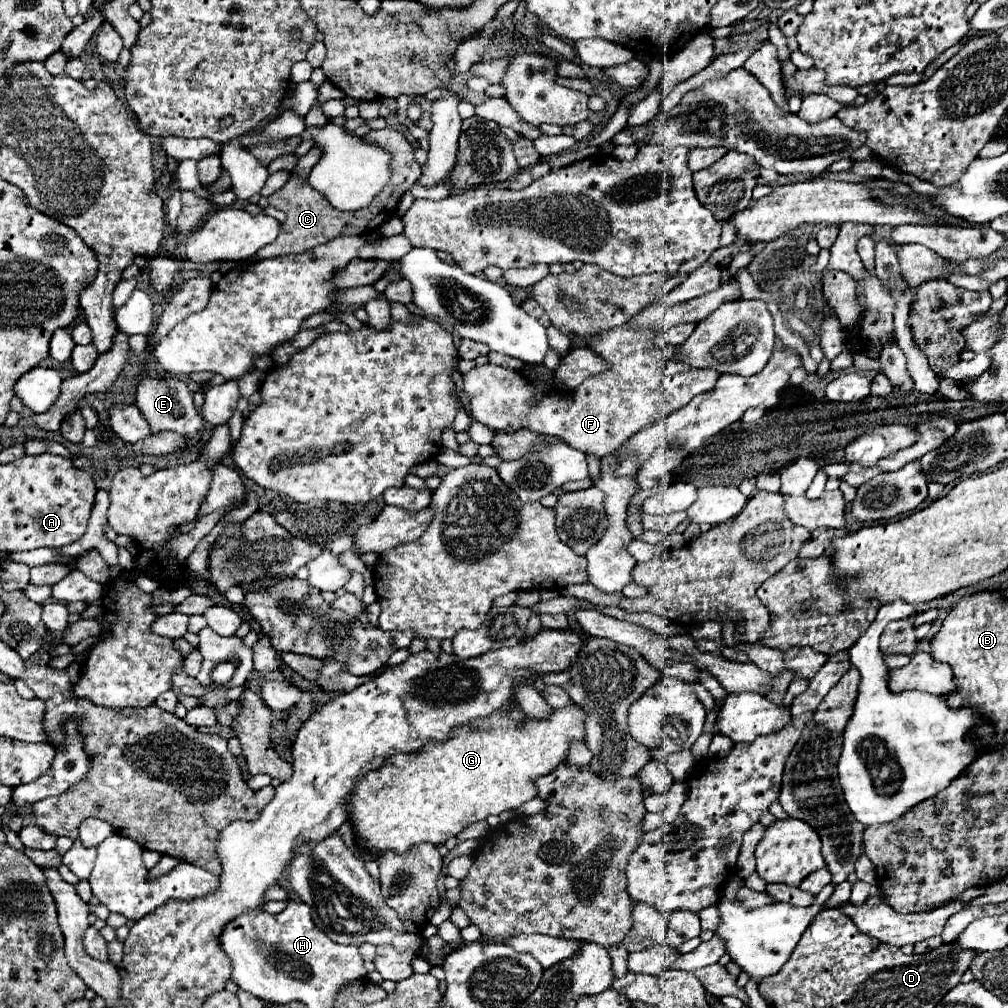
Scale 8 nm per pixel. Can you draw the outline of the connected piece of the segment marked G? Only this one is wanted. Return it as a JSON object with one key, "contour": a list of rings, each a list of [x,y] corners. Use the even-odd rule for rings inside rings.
{"contour":[[[513,703],[511,709],[491,715],[491,719],[487,719],[487,727],[479,727],[479,731],[463,727],[463,731],[455,731],[447,743],[427,743],[427,747],[415,755],[395,755],[387,759],[379,771],[365,775],[351,797],[349,817],[355,827],[355,835],[359,835],[359,843],[369,847],[373,857],[381,855],[385,849],[405,853],[415,843],[427,841],[439,845],[475,821],[499,815],[501,811],[515,811],[521,803],[537,795],[535,779],[555,771],[559,763],[567,761],[573,741],[585,743],[585,719],[585,711],[575,703],[563,709],[553,709],[547,719],[529,717]]]}

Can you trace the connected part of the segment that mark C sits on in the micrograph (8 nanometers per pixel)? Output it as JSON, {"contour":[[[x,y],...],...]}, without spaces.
{"contour":[[[381,129],[381,131],[371,131],[367,135],[367,139],[379,143],[383,149],[391,151],[393,153],[393,177],[391,181],[383,187],[383,191],[373,199],[373,203],[365,209],[359,209],[359,211],[339,211],[335,207],[331,207],[331,203],[327,203],[327,199],[323,197],[323,193],[315,191],[309,183],[307,183],[307,175],[311,171],[311,167],[317,163],[321,151],[317,149],[311,149],[305,157],[301,157],[295,165],[295,169],[291,171],[289,175],[289,181],[277,189],[273,195],[269,195],[269,205],[273,205],[275,209],[281,209],[285,211],[287,219],[285,223],[281,225],[281,233],[279,237],[275,239],[275,243],[269,243],[267,247],[263,247],[255,257],[257,259],[265,259],[265,257],[279,257],[279,255],[293,255],[293,253],[303,253],[303,251],[309,251],[317,245],[323,245],[339,235],[369,235],[373,233],[379,225],[383,225],[387,219],[391,219],[395,213],[397,213],[397,205],[399,205],[399,199],[405,191],[411,189],[411,185],[419,179],[421,175],[421,165],[415,161],[415,149],[411,145],[411,141],[399,133],[399,131],[393,131],[393,129]]]}

